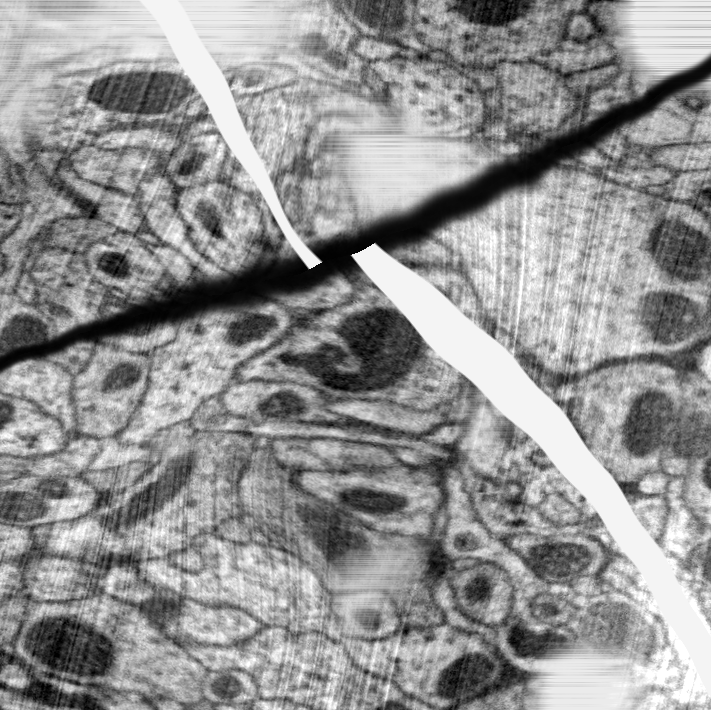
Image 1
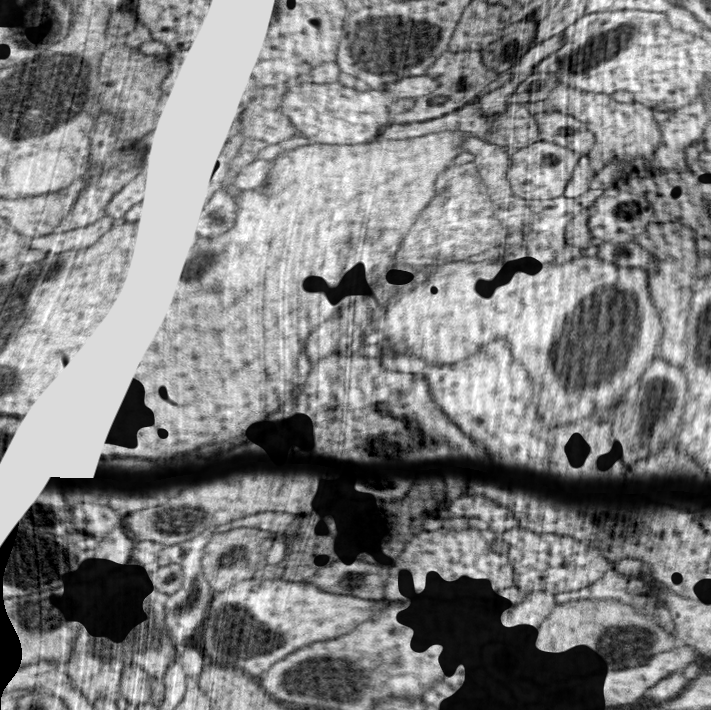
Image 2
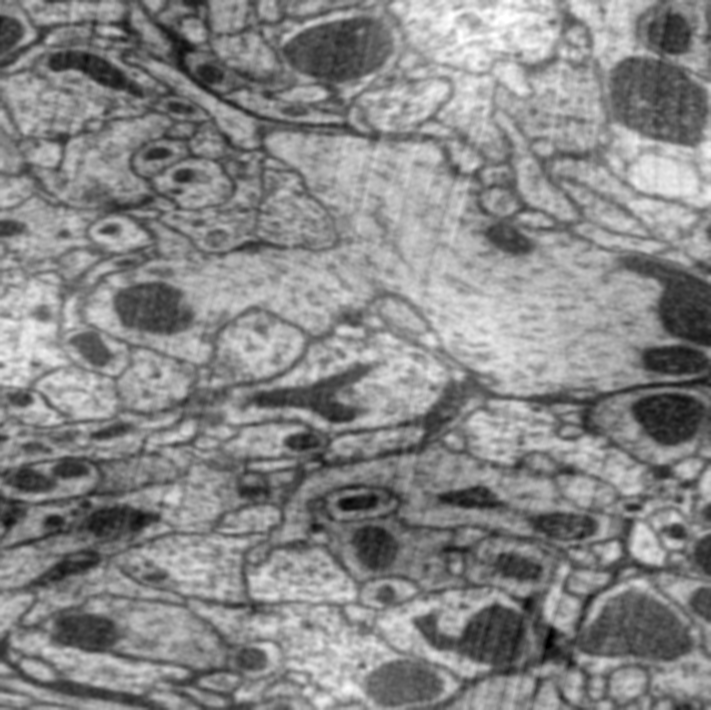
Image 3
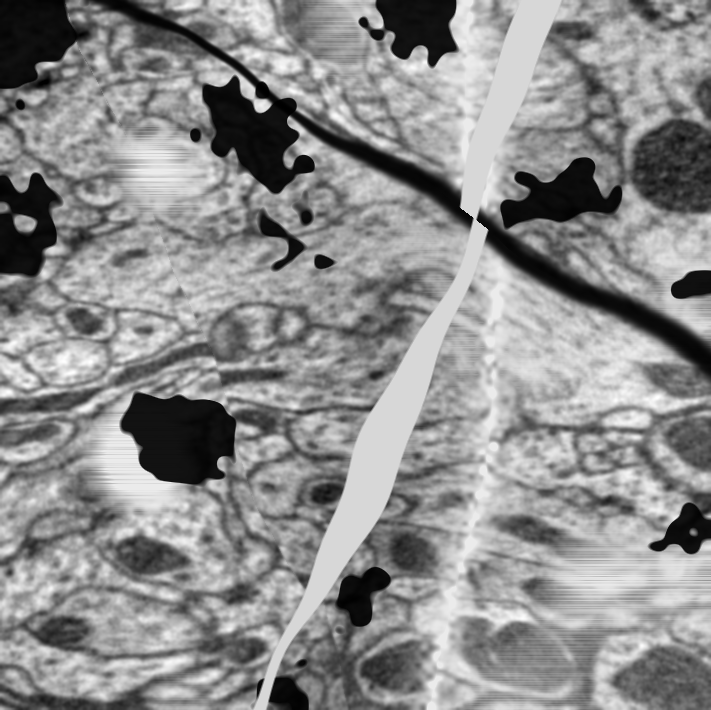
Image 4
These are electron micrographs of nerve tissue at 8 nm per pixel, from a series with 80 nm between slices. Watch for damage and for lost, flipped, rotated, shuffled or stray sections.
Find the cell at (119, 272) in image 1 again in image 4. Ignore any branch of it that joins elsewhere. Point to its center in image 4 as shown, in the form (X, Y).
(102, 193)

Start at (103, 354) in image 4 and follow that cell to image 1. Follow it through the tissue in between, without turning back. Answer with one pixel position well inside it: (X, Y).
(35, 379)

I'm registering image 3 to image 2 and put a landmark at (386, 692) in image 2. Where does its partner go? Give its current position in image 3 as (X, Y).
(361, 693)

